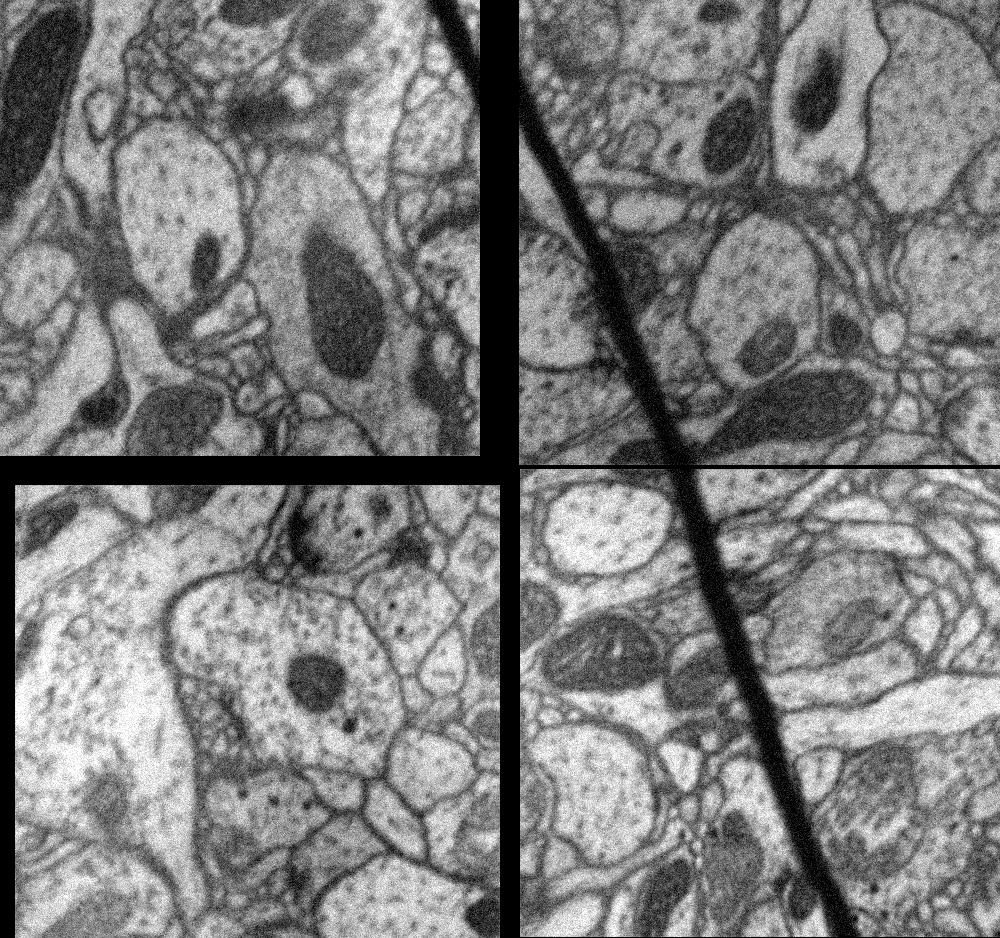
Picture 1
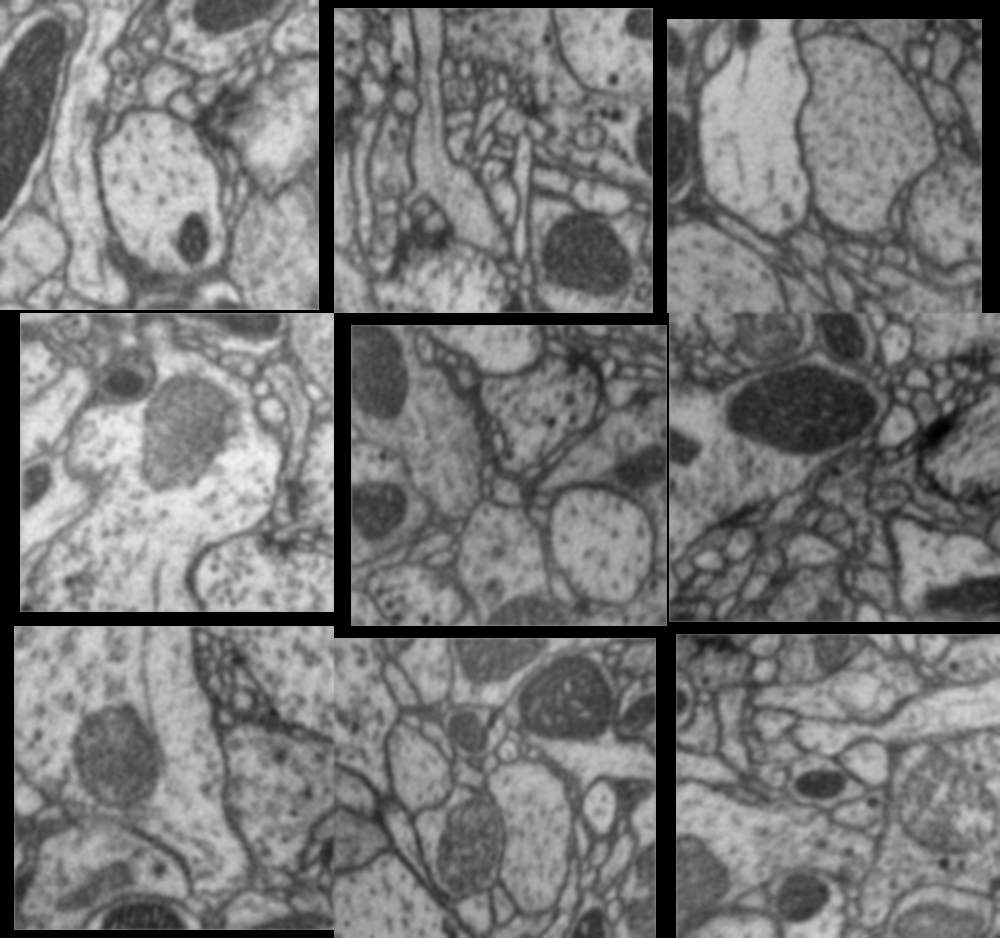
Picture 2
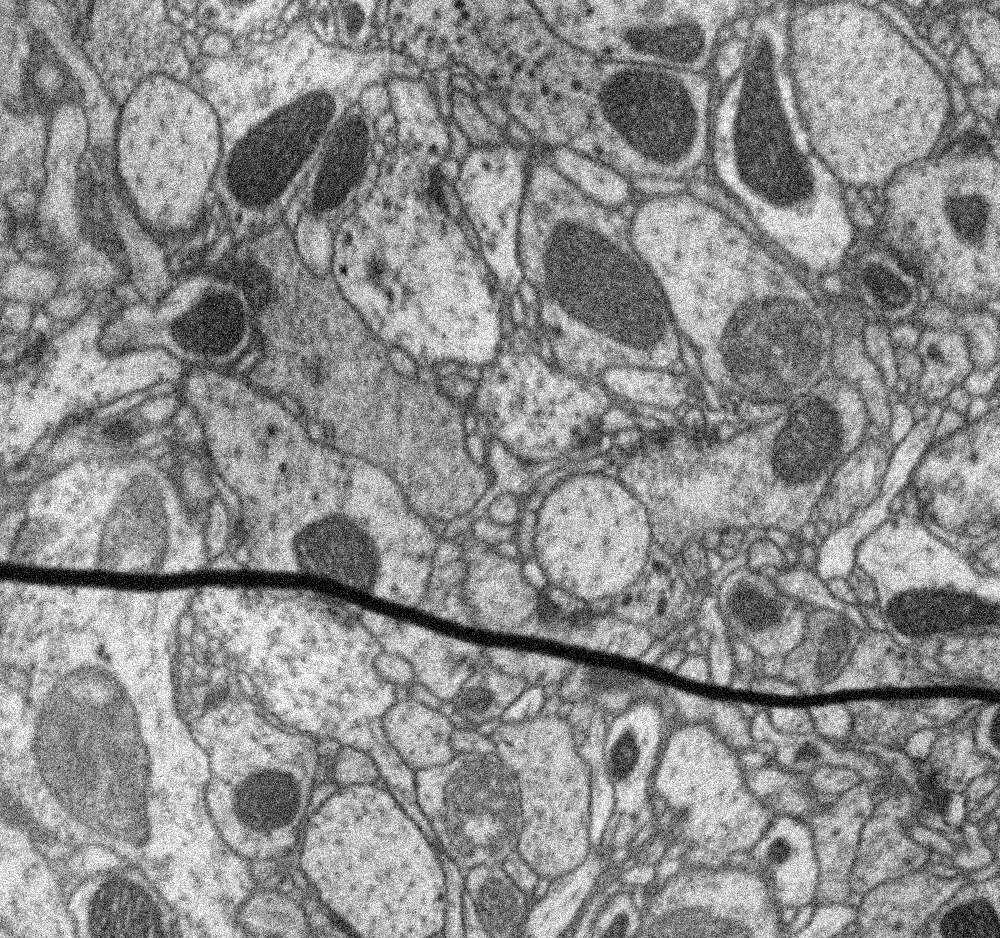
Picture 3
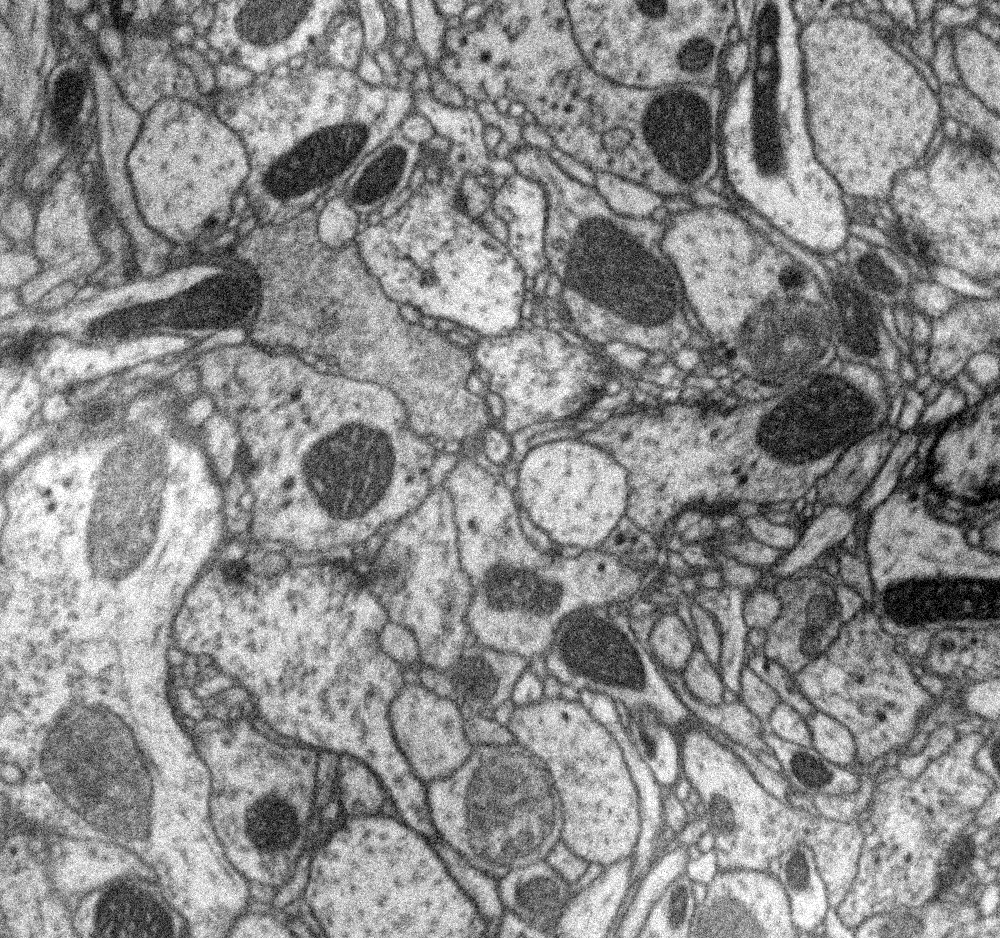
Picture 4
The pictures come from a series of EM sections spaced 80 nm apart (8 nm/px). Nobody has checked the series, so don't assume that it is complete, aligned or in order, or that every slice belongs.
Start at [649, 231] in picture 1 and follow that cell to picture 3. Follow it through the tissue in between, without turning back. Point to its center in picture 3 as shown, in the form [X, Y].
[596, 180]

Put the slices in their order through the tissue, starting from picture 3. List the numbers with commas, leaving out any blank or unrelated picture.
3, 4, 2, 1

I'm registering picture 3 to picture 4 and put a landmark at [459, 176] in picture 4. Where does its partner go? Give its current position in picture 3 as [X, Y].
[422, 155]

